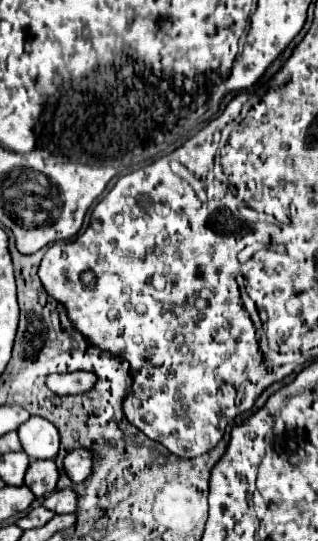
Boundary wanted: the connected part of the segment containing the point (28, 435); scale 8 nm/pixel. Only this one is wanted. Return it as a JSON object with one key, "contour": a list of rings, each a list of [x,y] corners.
{"contour":[[[30,417],[22,423],[18,427],[18,439],[30,459],[54,459],[60,445],[58,429],[42,417]]]}

